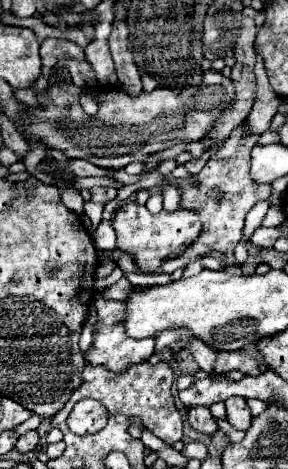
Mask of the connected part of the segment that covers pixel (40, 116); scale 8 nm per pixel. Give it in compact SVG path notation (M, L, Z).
M206 71L204 85L184 91L172 91L158 87L152 93L128 97L120 89L104 89L98 95L100 111L98 117L84 115L78 103L80 87L72 83L56 85L50 81L46 93L38 93L40 107L28 107L28 119L18 123L24 125L24 135L42 139L52 149L64 149L72 159L86 159L98 167L122 169L134 161L146 161L146 155L172 147L178 141L200 141L204 139L220 115L230 107L236 97L234 81L224 77L220 71Z

